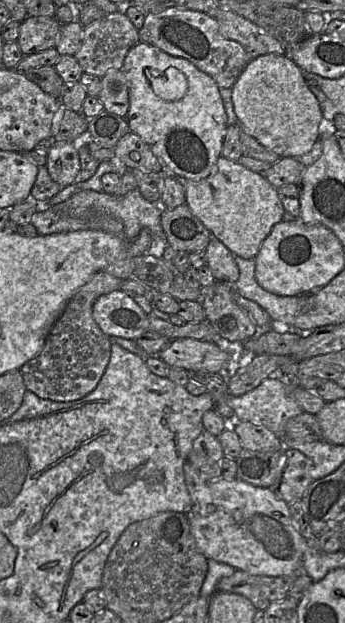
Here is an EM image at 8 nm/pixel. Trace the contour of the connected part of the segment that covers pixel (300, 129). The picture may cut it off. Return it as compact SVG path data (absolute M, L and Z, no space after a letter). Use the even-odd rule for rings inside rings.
M265 54L251 59L232 87L232 102L242 129L281 158L296 158L309 153L319 138L323 118L319 102L310 91L304 72L286 55Z

